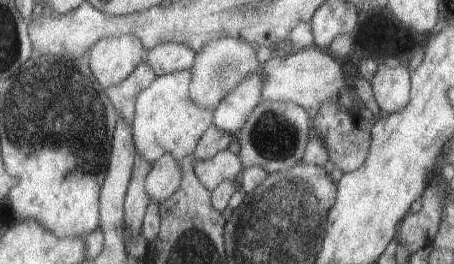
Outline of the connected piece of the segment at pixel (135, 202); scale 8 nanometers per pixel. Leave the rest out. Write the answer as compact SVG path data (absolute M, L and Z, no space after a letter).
M138 153L136 155L136 171L134 171L132 185L128 191L128 201L126 201L126 225L136 235L142 235L144 215L148 211L150 201L154 199L146 187L146 179L152 173L152 169L154 169L154 163L150 163L150 159L146 159L144 155Z

